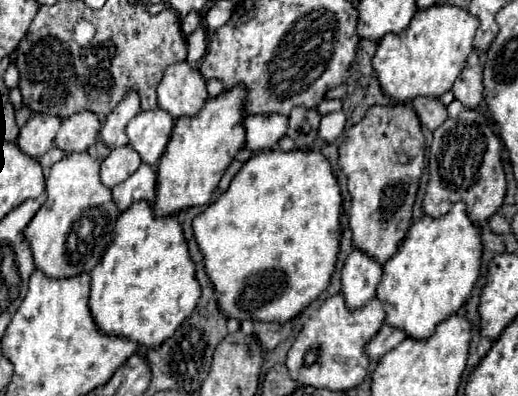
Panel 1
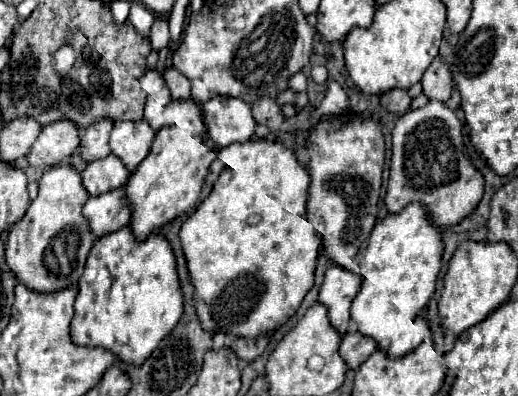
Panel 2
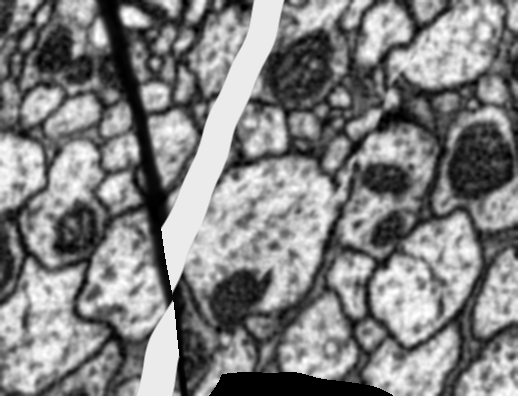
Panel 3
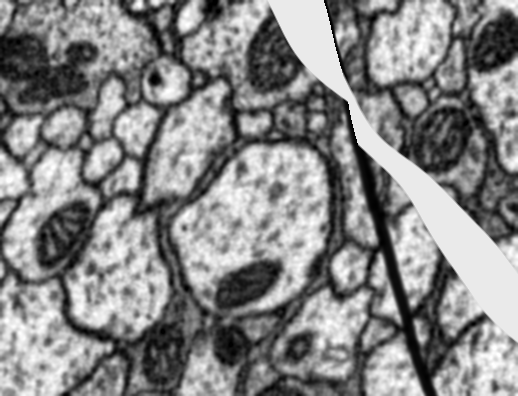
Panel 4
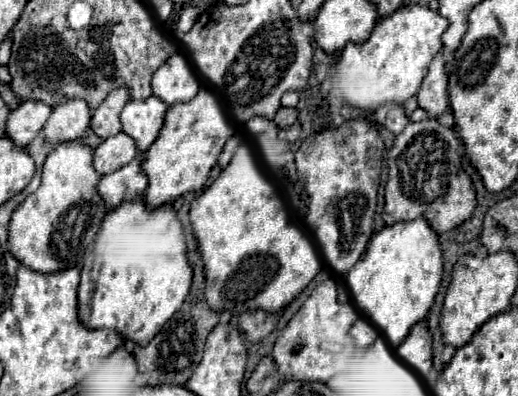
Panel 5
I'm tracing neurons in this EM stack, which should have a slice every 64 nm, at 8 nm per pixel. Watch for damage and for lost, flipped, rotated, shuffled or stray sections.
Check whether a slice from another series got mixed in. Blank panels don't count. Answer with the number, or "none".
none

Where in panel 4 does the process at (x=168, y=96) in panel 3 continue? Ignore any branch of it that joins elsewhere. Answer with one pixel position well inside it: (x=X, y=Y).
(x=168, y=82)

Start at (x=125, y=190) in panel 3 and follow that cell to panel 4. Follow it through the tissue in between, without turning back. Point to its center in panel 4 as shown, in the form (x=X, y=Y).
(x=127, y=176)

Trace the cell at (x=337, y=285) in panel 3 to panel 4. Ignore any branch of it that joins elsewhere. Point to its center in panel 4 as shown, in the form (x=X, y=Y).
(x=350, y=268)

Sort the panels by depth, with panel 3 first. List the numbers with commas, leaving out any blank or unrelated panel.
3, 2, 5, 1, 4

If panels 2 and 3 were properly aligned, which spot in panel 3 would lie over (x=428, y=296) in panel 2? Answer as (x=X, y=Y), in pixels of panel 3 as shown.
(x=470, y=295)

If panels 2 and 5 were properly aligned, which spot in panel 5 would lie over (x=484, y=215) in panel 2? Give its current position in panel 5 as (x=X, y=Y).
(x=480, y=231)

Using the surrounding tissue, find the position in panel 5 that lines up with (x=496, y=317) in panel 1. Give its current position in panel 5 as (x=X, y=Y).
(x=465, y=319)

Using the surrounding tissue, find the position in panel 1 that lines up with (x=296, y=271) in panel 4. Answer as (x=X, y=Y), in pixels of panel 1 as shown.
(x=315, y=273)

